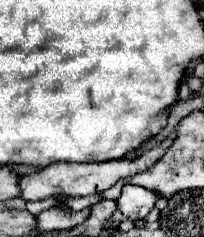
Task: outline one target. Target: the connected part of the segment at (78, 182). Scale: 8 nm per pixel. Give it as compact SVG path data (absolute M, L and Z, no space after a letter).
M171 130L165 140L161 140L155 148L145 150L141 156L133 158L133 160L109 160L109 162L91 162L91 164L77 164L77 162L55 162L47 168L41 168L39 172L27 174L21 178L19 186L21 186L21 196L25 200L43 200L47 196L85 196L85 194L95 194L95 192L103 192L107 188L111 188L115 182L123 180L123 178L131 178L139 172L149 170L157 160L161 160L161 156L171 148L173 140L177 138L177 130Z

